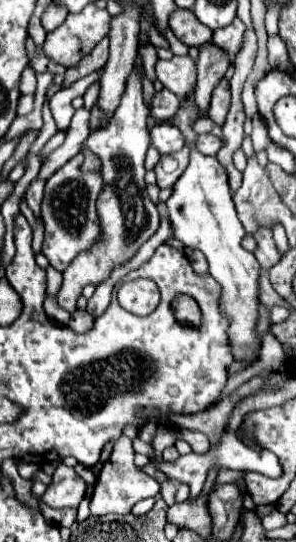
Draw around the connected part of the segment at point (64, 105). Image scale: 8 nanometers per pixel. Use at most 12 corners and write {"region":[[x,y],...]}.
{"region":[[103,69],[79,79],[49,99],[57,129],[67,129],[75,113],[71,101],[99,83]]}

